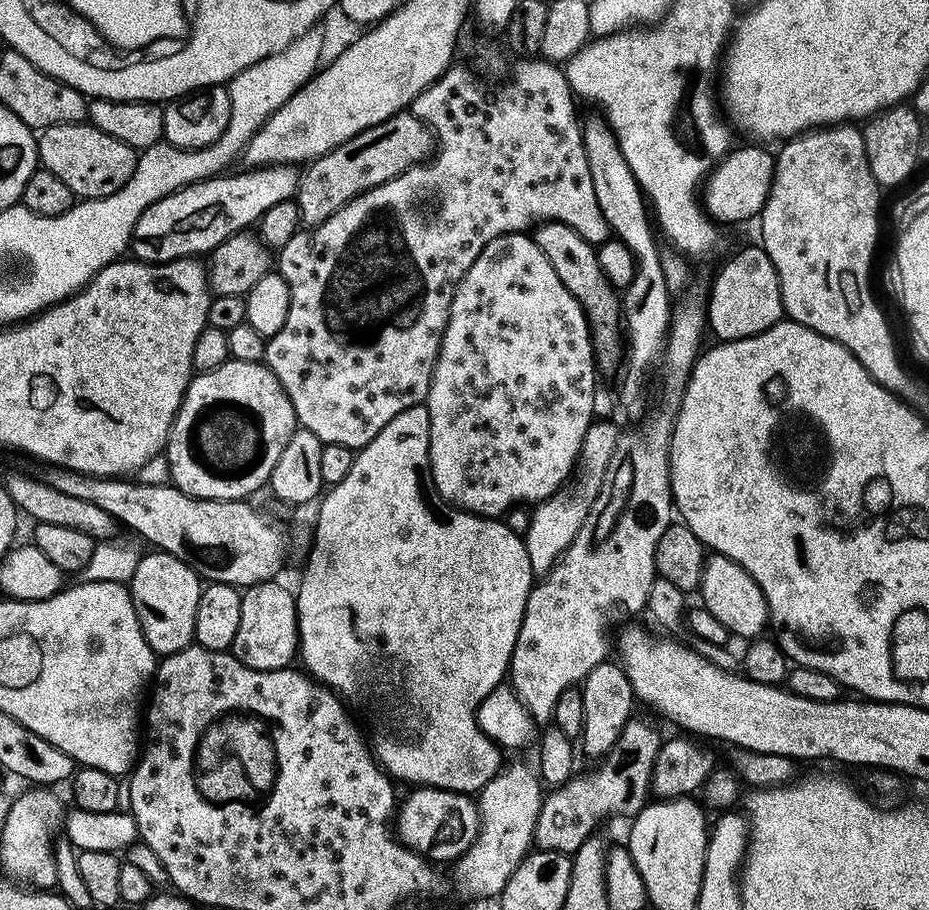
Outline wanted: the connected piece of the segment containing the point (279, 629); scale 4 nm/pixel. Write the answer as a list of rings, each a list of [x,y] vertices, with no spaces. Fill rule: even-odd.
[[[277,582],[253,584],[241,593],[241,618],[230,651],[250,669],[273,672],[289,667],[298,656],[300,631],[296,621],[296,598],[291,587],[283,588]]]

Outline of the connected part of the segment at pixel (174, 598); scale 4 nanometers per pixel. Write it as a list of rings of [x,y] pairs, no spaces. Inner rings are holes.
[[[148,550],[141,555],[130,581],[130,591],[142,634],[157,657],[188,647],[196,639],[195,620],[202,589],[200,573],[174,554]]]

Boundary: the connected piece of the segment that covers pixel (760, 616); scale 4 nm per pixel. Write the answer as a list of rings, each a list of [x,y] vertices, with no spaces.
[[[712,554],[705,559],[698,596],[704,599],[701,600],[702,607],[710,614],[714,614],[714,618],[718,618],[718,622],[722,622],[724,629],[733,637],[756,638],[763,633],[760,631],[764,627],[766,629],[769,627],[768,603],[758,582],[754,582],[748,571],[738,566],[738,562],[734,562],[728,556]]]

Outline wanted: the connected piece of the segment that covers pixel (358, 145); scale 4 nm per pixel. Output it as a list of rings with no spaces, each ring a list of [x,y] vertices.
[[[408,110],[354,134],[354,138],[342,142],[324,156],[317,156],[303,169],[305,172],[300,176],[294,197],[299,223],[301,220],[304,223],[301,225],[315,226],[326,222],[326,218],[346,206],[355,196],[390,182],[417,162],[427,161],[432,144],[434,148],[433,129]]]

